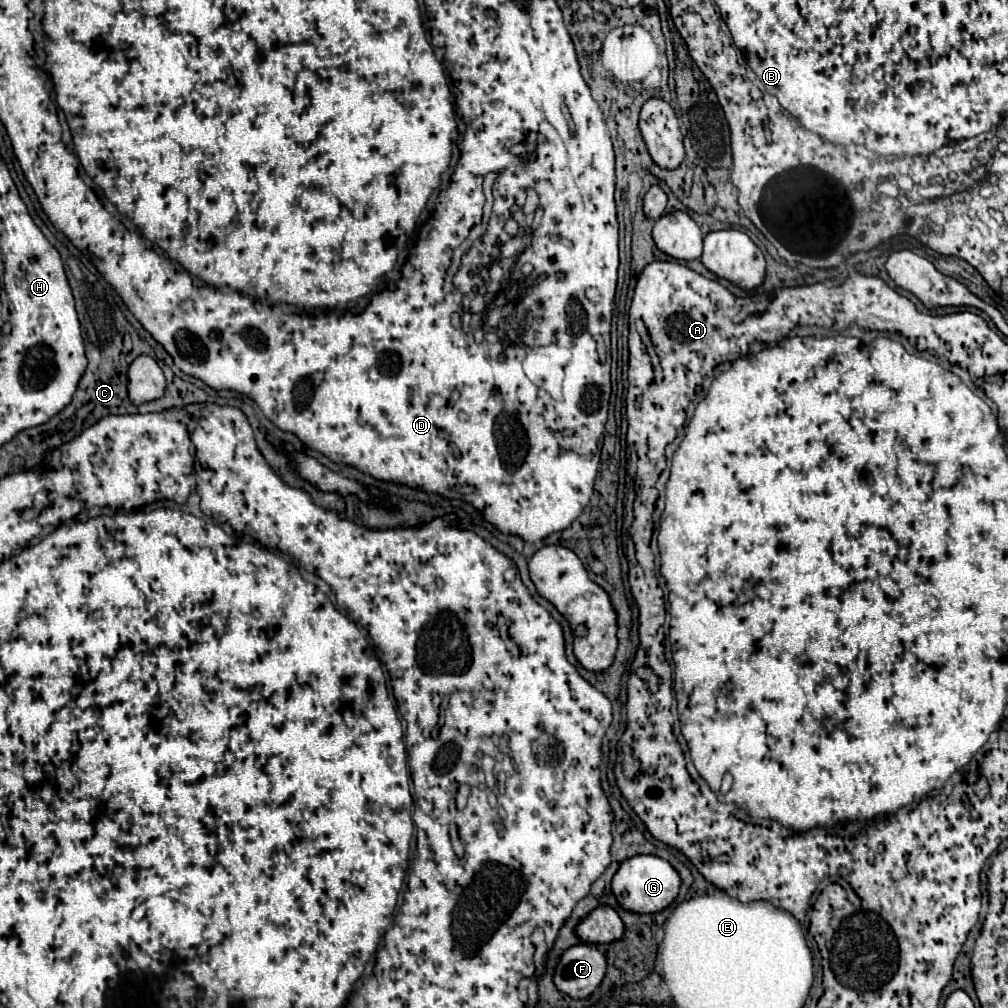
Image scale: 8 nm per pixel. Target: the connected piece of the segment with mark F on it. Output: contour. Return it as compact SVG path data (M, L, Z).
M579 943L565 949L565 953L561 955L555 967L553 983L565 995L573 999L585 999L599 987L605 971L605 955L597 951L595 945Z

